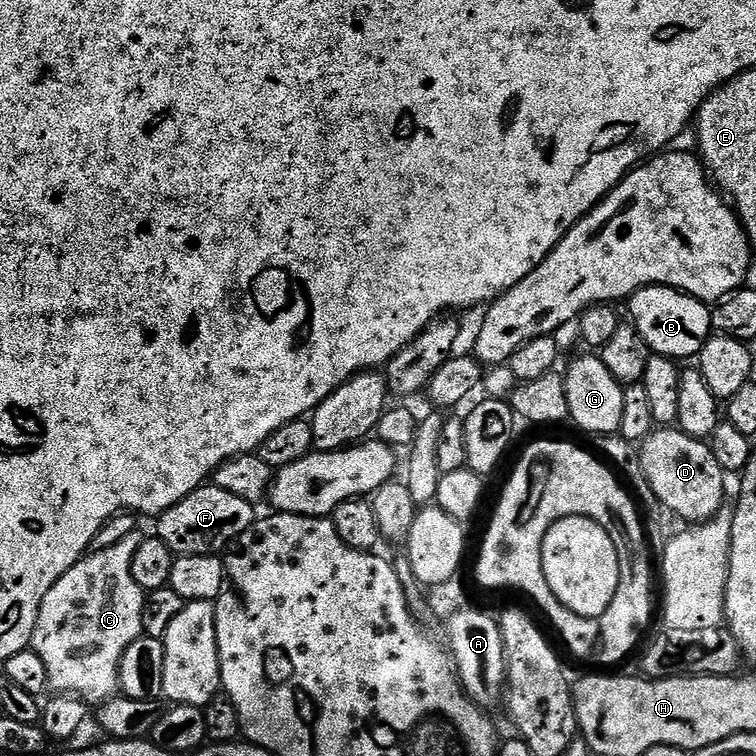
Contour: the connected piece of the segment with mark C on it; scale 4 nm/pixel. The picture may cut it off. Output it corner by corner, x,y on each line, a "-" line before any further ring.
137,530
126,534
122,542
110,546
101,552
85,555
67,572
42,598
42,606
38,610
38,622
32,635
31,651
46,662
48,671
48,687
53,693
79,696
90,706
100,706
120,692
120,659
122,654
139,636
144,635
144,589
134,582
130,574
130,562
134,558
134,550
145,540
143,531

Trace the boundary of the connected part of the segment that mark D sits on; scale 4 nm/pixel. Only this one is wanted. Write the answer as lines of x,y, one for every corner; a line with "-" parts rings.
660,426
639,445
642,470
646,473
654,494
676,516
689,525
703,524
725,507
724,480
726,473
720,469
711,447
703,440
695,440
676,426

